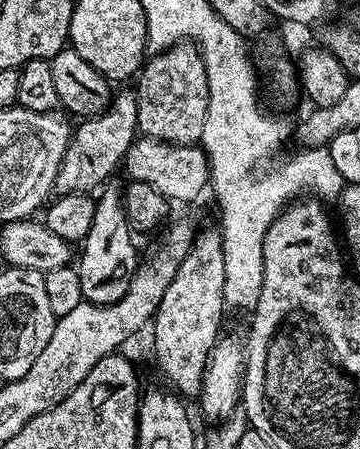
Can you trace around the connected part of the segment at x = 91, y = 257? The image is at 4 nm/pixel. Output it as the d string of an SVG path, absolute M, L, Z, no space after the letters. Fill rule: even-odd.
M106 185L96 195L95 216L91 219L85 241L80 243L79 257L75 262L82 299L96 306L110 306L123 300L139 265L137 246L133 243L135 231L129 227L125 211L125 196L120 185L113 185Z

